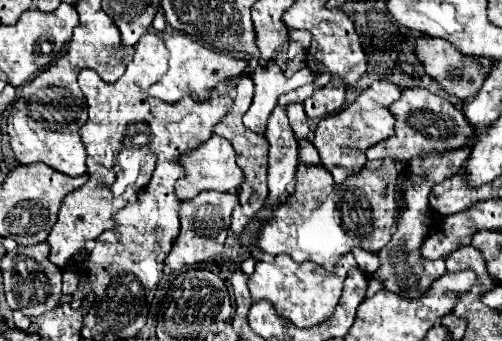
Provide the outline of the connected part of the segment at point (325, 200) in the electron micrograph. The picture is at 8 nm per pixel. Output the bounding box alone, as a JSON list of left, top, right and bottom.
[256,160,398,270]

